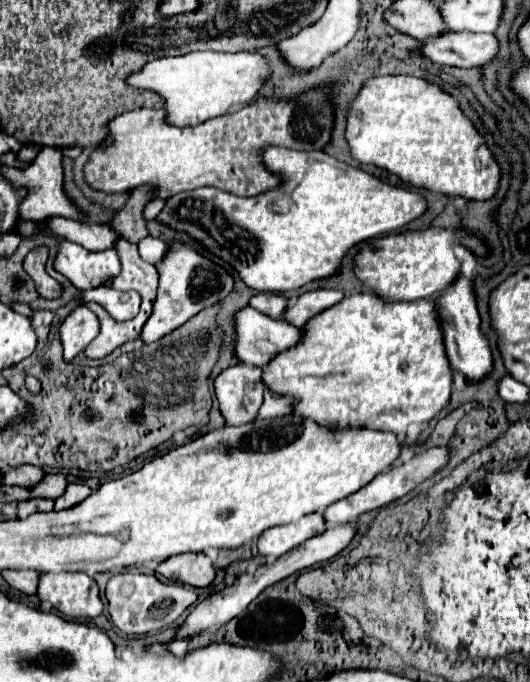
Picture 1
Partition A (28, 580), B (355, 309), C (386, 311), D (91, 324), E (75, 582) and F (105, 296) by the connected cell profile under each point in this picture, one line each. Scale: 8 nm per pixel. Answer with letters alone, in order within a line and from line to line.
A
B C
D
E
F

